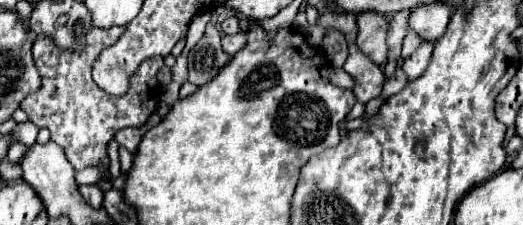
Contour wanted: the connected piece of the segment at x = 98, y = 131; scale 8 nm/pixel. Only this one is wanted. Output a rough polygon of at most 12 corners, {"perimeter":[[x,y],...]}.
{"perimeter":[[92,28],[80,54],[38,36],[42,78],[20,108],[76,170],[158,108],[160,56],[116,98],[92,80],[124,28]]}

